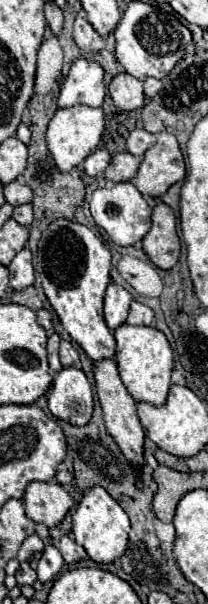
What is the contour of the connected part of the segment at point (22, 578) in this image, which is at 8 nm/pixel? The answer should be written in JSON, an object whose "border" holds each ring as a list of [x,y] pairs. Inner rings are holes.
{"border":[[[20,563],[20,569],[16,573],[16,581],[18,585],[32,585],[36,581],[36,571],[28,565],[28,563]]]}

